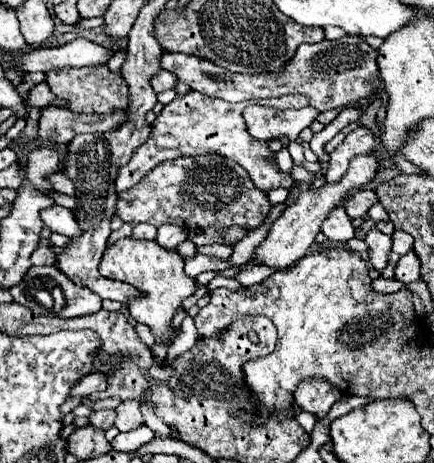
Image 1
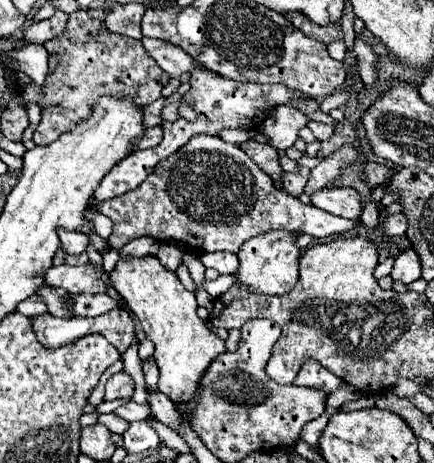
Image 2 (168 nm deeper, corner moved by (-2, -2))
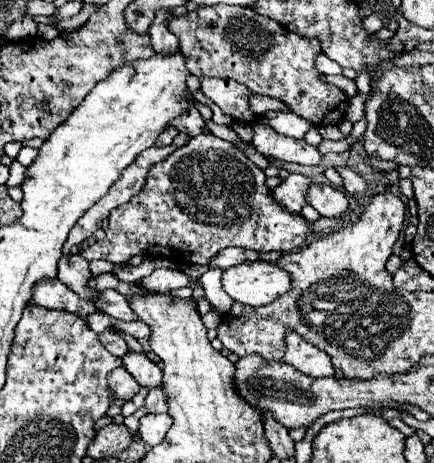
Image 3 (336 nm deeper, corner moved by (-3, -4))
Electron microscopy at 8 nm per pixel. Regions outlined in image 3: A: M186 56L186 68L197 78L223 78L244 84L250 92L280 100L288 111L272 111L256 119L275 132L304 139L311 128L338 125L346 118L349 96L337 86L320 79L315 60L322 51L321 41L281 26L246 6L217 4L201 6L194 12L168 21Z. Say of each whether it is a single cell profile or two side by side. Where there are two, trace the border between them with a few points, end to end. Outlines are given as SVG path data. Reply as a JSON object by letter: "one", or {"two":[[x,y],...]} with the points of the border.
{"A":{"two":[[288,111],[290,110],[299,115],[313,127]]}}

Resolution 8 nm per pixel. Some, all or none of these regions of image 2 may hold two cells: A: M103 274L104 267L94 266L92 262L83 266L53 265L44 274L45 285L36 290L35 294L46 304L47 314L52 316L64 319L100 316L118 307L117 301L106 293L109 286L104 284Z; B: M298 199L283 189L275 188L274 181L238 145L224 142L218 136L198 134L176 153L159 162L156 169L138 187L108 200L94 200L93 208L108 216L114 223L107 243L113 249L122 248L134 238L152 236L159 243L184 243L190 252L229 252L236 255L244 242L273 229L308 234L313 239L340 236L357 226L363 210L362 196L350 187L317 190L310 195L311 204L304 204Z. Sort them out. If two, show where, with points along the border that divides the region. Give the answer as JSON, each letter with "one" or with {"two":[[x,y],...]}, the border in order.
{"A":{"two":[[45,285],[59,286],[69,292],[105,293]]},"B":{"two":[[311,204],[344,218],[354,219],[357,222]]}}

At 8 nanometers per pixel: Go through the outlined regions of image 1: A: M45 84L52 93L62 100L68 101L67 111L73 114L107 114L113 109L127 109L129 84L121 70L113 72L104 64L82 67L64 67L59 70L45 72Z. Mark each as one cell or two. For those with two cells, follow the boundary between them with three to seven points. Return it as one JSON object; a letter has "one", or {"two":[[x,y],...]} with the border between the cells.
{"A":"one"}

